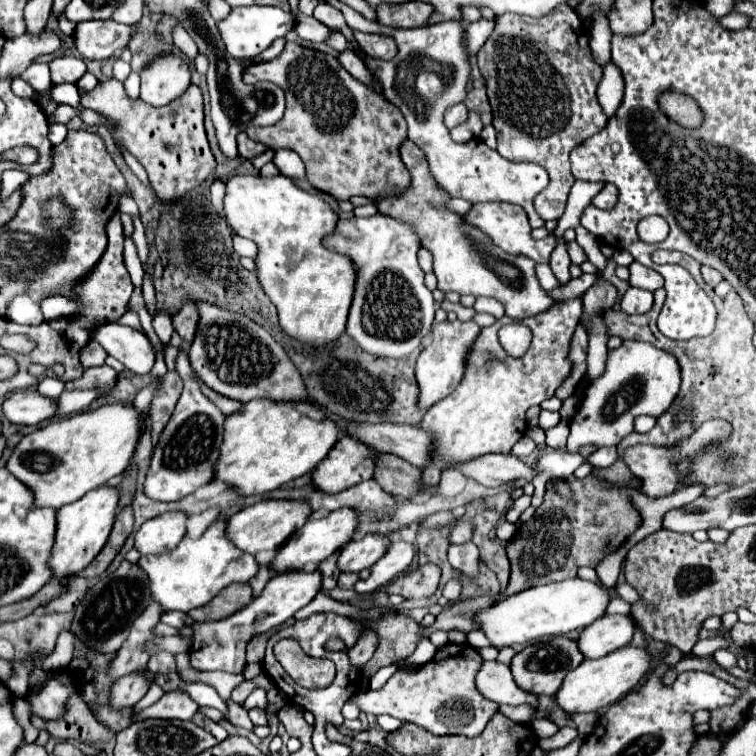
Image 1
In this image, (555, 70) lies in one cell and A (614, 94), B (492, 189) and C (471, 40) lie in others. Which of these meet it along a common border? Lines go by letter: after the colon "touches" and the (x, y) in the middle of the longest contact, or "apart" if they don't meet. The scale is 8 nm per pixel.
A: touches (596, 95)
B: touches (536, 164)
C: touches (487, 38)

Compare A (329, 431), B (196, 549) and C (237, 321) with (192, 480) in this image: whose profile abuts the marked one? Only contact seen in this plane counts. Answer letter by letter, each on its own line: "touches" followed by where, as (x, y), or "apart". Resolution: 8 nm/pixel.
A: touches (220, 447)
B: apart
C: touches (190, 364)

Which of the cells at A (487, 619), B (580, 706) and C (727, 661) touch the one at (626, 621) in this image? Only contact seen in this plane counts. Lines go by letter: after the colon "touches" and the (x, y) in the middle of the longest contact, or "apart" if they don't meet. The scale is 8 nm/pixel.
A: touches (596, 619)
B: touches (608, 653)
C: apart

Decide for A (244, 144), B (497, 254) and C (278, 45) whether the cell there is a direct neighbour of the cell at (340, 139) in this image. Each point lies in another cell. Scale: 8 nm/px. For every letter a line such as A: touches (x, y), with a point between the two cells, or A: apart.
A: touches (255, 140)
B: touches (406, 168)
C: touches (273, 58)

